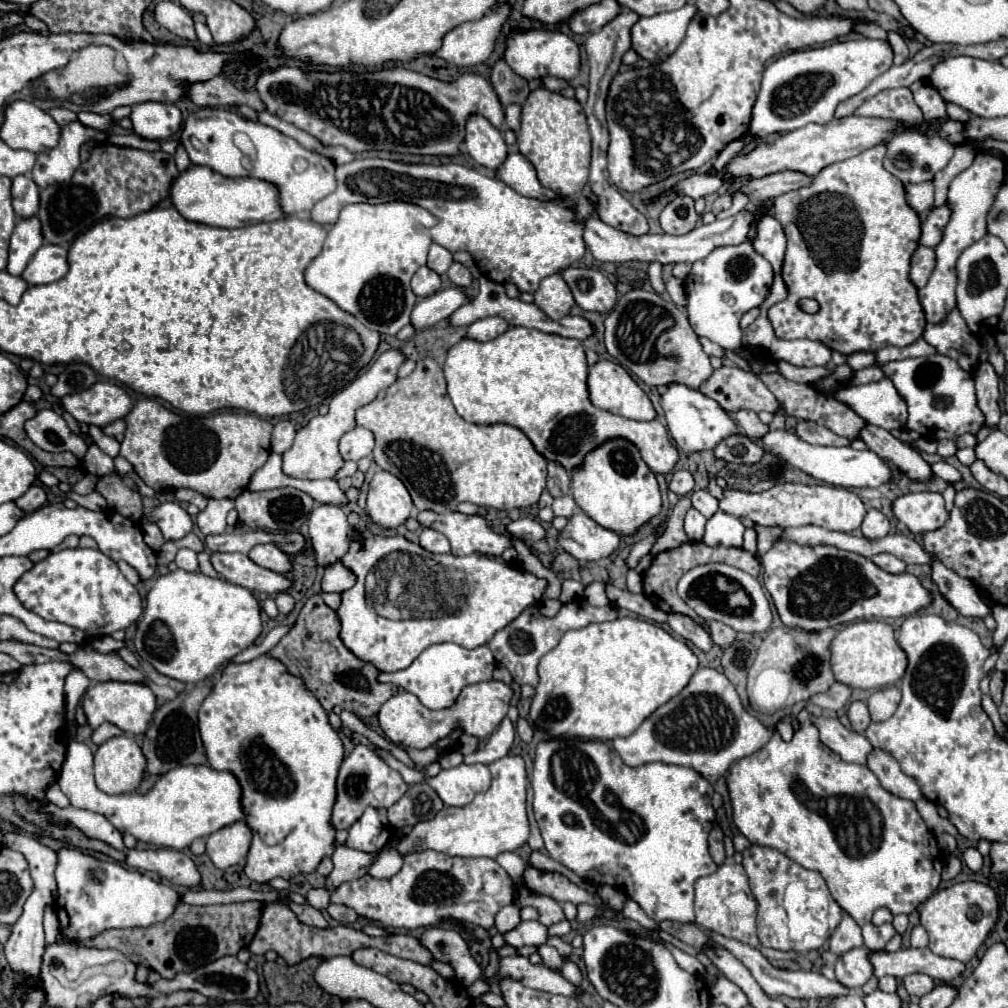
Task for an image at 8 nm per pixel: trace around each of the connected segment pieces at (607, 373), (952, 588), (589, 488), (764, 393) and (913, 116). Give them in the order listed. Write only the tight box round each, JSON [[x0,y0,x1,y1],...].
[[587,359,657,421],[931,561,991,617],[571,439,661,535],[699,367,779,415],[857,89,923,125]]

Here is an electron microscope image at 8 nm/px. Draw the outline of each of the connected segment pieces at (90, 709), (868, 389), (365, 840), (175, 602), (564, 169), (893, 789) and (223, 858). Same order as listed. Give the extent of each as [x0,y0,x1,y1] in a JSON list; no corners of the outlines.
[[83,681,157,735],[835,377,907,431],[347,809,393,853],[135,569,263,683],[517,89,591,197],[867,749,923,801],[207,821,253,869]]

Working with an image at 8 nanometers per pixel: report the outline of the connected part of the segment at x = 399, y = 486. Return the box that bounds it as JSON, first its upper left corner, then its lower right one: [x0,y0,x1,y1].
[365,471,413,529]

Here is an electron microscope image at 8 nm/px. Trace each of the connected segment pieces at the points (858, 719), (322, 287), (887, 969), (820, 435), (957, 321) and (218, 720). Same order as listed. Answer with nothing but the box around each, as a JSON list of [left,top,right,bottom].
[[849,701,871,733],[305,203,437,335],[871,949,965,983],[795,421,851,447],[923,309,981,371],[199,655,343,883]]

